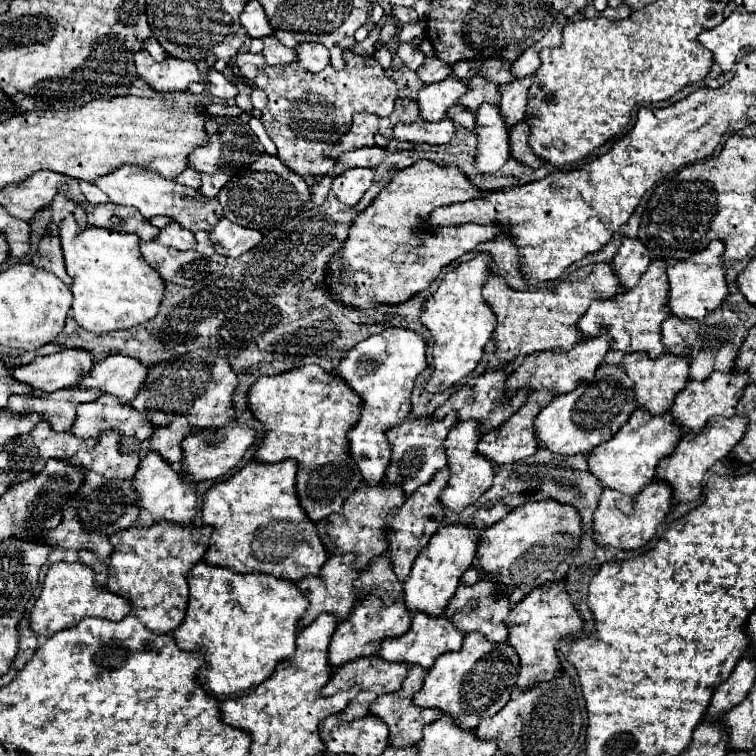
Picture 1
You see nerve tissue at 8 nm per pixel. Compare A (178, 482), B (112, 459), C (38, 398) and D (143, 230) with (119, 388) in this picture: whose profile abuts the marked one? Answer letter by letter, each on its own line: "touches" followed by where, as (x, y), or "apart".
A: apart
B: apart
C: touches (89, 388)
D: apart

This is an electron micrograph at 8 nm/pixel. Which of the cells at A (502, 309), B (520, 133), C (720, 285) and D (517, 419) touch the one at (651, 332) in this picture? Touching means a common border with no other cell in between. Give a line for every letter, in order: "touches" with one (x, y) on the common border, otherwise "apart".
A: touches (588, 308)
B: apart
C: touches (668, 289)
D: apart

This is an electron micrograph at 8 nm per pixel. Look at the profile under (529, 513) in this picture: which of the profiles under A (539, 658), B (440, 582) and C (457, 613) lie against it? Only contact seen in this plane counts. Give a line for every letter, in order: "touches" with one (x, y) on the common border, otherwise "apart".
A: touches (536, 588)
B: touches (477, 548)
C: touches (502, 588)

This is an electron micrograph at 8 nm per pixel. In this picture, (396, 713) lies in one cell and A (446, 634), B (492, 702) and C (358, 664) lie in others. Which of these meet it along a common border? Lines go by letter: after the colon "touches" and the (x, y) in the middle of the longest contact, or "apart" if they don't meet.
A: touches (421, 665)
B: touches (424, 706)
C: touches (396, 690)

